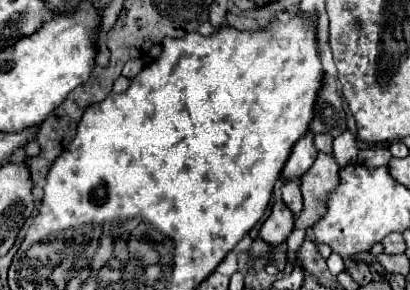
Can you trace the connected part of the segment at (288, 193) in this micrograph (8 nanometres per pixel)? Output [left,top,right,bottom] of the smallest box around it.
[282,182,302,214]

